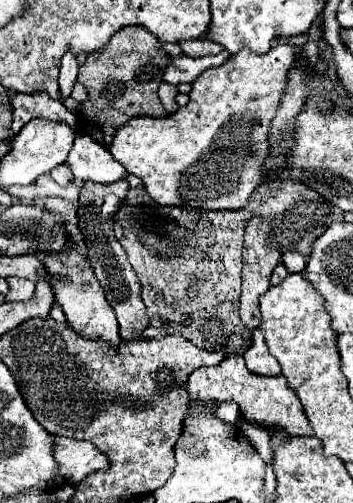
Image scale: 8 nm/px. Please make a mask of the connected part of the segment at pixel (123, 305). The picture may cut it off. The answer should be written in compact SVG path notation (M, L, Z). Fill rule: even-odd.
M120 180L114 184L94 184L94 182L84 182L82 192L80 192L80 206L78 206L78 222L80 230L88 248L88 260L94 266L96 278L100 286L106 292L106 300L116 312L118 324L120 324L120 336L122 340L144 340L146 336L142 330L150 326L150 318L146 314L146 306L140 296L140 284L138 278L126 260L126 252L122 250L120 242L114 236L114 214L118 212L118 206L122 204L122 198L128 192L128 182Z

